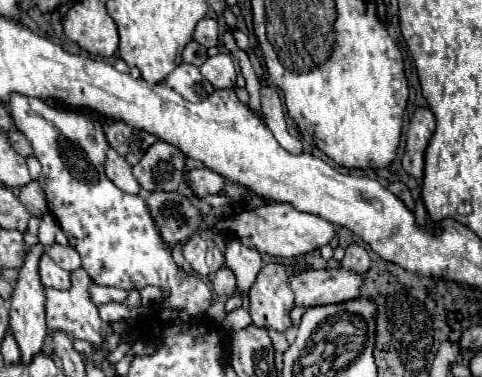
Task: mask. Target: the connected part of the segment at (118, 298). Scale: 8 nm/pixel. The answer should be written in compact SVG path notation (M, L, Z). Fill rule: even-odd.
M95 282L89 284L89 298L95 306L109 304L109 302L123 302L127 296L125 290L121 288L111 288L111 286L99 286Z

